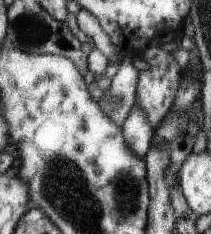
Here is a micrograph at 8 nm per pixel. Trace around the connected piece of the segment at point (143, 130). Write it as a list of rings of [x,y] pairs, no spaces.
[[[135,103],[122,124],[122,131],[128,147],[142,159],[152,145],[154,128],[151,126],[146,112]]]

